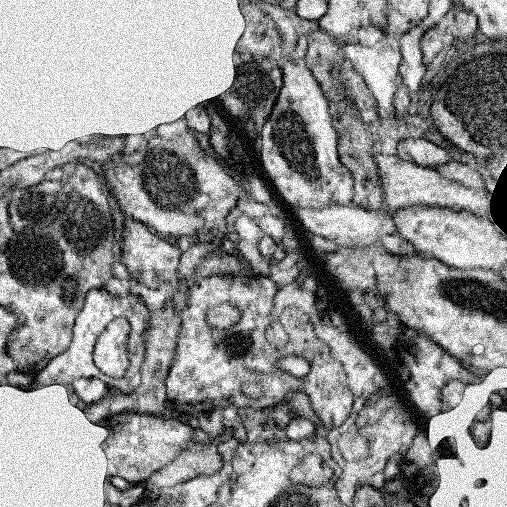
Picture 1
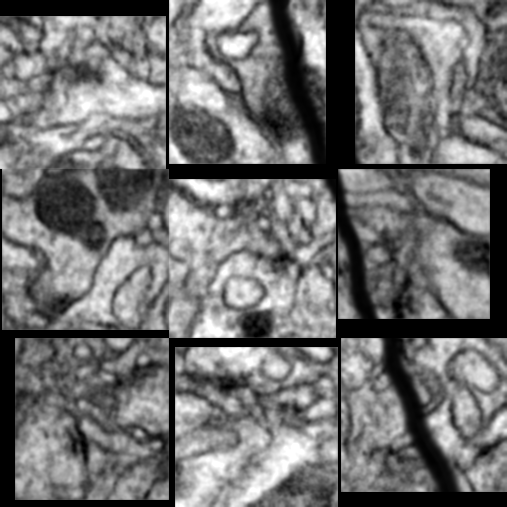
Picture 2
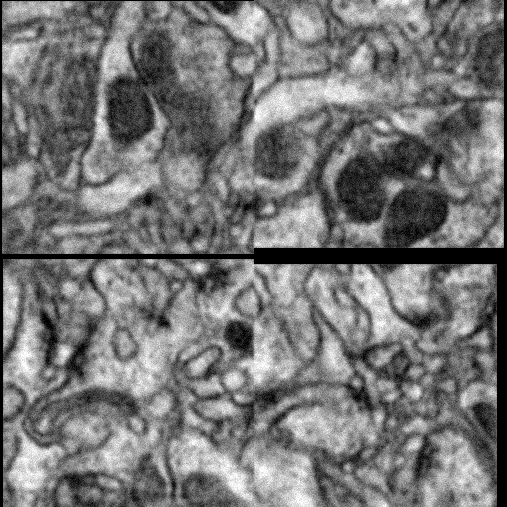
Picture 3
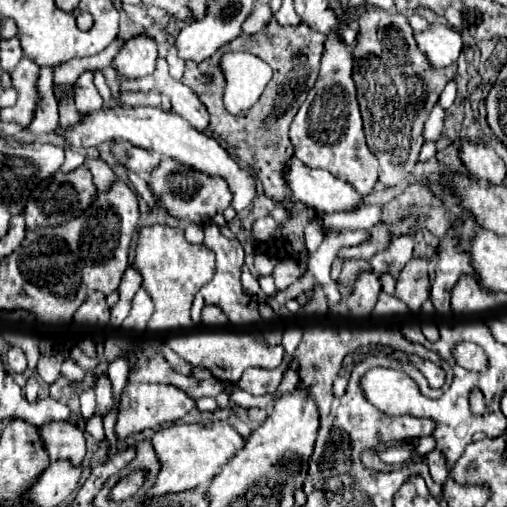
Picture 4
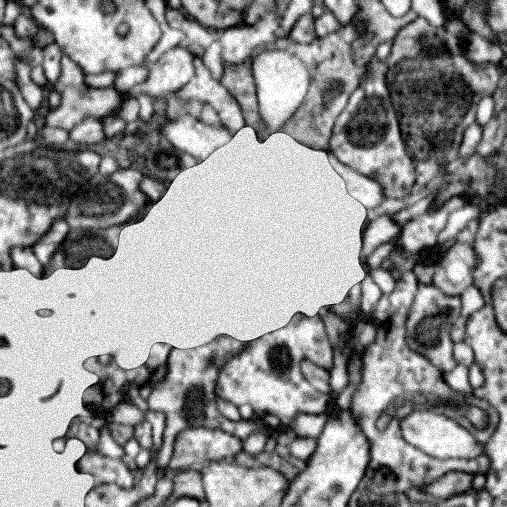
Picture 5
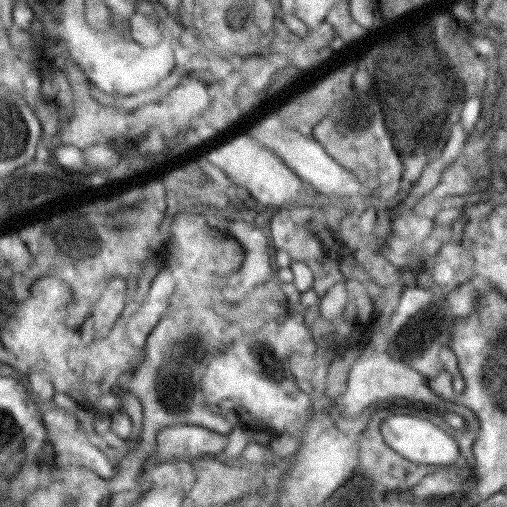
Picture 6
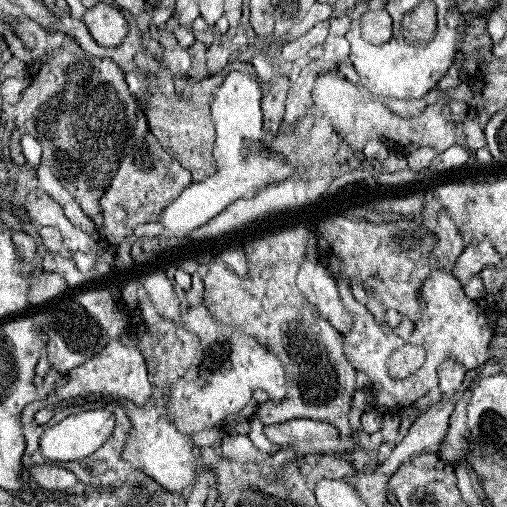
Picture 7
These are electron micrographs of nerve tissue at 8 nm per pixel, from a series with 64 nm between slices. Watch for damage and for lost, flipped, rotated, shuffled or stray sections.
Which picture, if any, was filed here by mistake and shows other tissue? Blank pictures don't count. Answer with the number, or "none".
none

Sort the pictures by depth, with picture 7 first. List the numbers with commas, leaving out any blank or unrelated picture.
7, 6, 5, 4, 3, 2, 1

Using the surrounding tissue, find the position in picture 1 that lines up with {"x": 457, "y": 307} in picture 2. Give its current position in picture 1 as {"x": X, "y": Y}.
{"x": 453, "y": 345}

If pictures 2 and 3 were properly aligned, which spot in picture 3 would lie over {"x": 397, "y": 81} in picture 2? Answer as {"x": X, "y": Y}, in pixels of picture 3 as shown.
{"x": 73, "y": 96}

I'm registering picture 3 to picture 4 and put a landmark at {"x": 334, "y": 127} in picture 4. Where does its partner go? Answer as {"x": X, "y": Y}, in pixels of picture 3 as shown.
{"x": 122, "y": 121}

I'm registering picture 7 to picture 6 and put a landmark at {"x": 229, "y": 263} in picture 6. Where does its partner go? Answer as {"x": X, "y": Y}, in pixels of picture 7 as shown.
{"x": 256, "y": 250}

